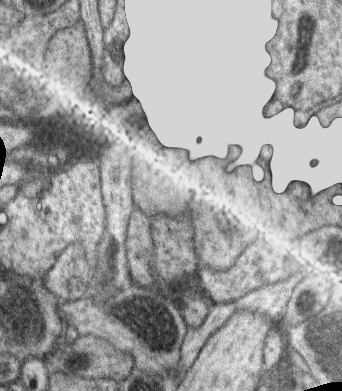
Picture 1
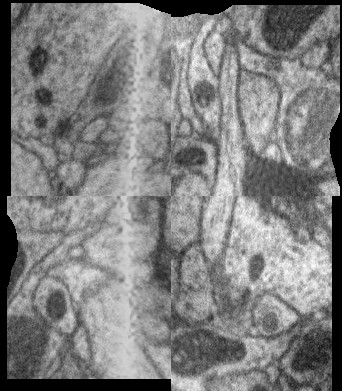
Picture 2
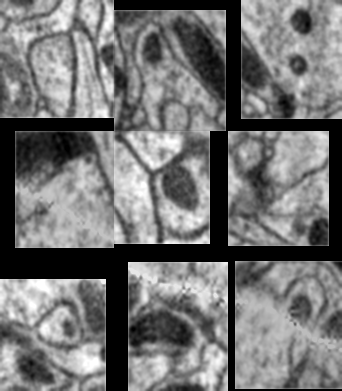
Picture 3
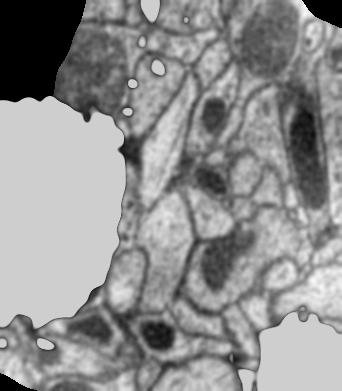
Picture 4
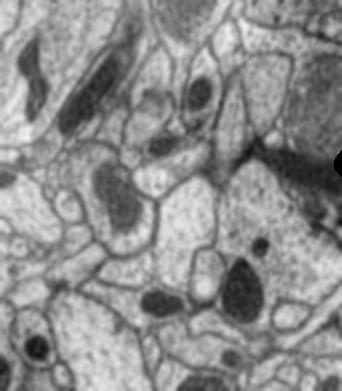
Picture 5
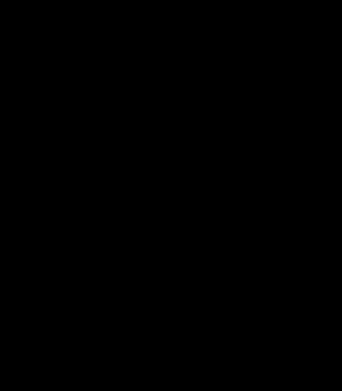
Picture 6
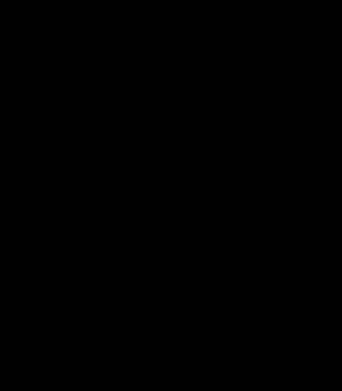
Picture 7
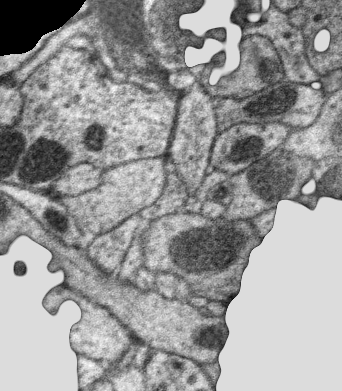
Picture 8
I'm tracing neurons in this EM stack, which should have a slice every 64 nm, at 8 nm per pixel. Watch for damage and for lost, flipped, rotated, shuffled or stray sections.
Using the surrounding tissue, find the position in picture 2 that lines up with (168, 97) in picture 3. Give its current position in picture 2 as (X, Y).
(160, 115)

